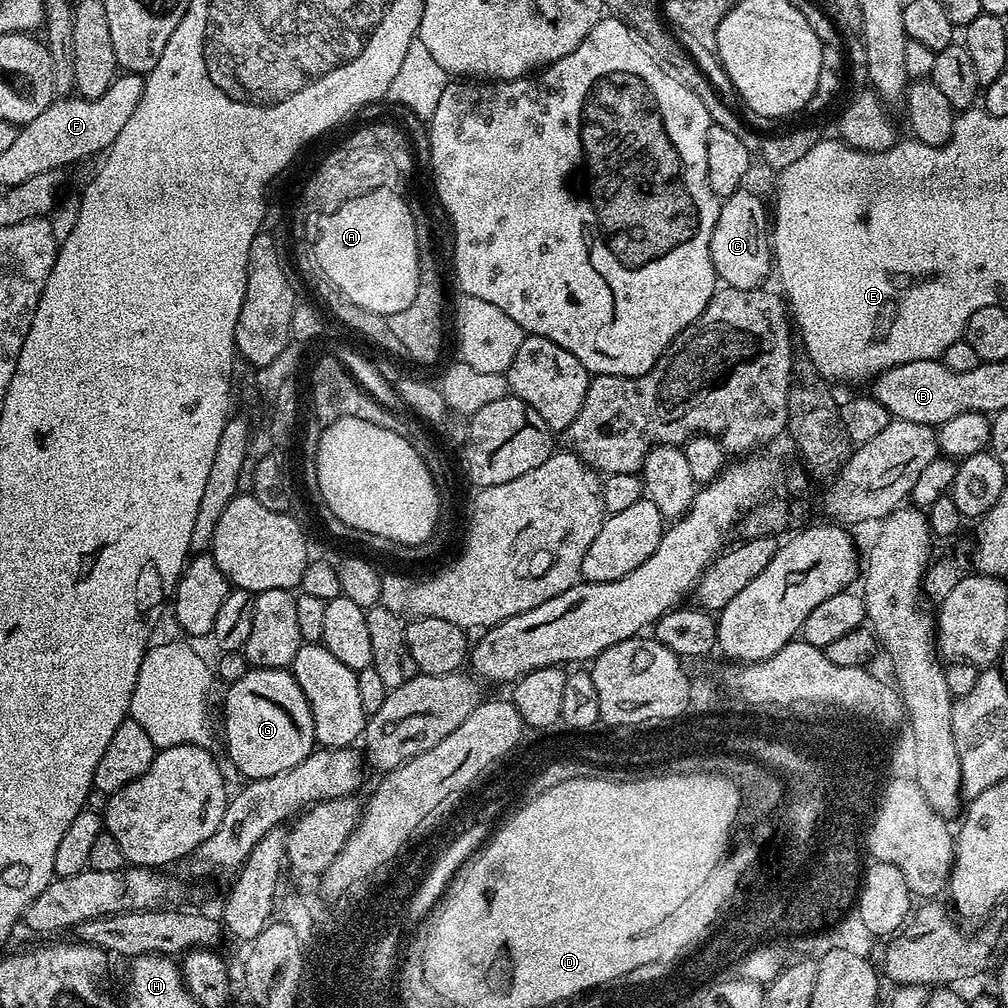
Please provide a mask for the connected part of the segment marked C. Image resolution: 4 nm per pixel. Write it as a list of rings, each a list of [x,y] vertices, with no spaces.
[[[741,190],[723,197],[718,222],[714,222],[714,234],[710,234],[710,258],[717,277],[729,288],[759,288],[768,272],[770,276],[774,268],[770,216],[764,213],[764,204],[754,193]]]

